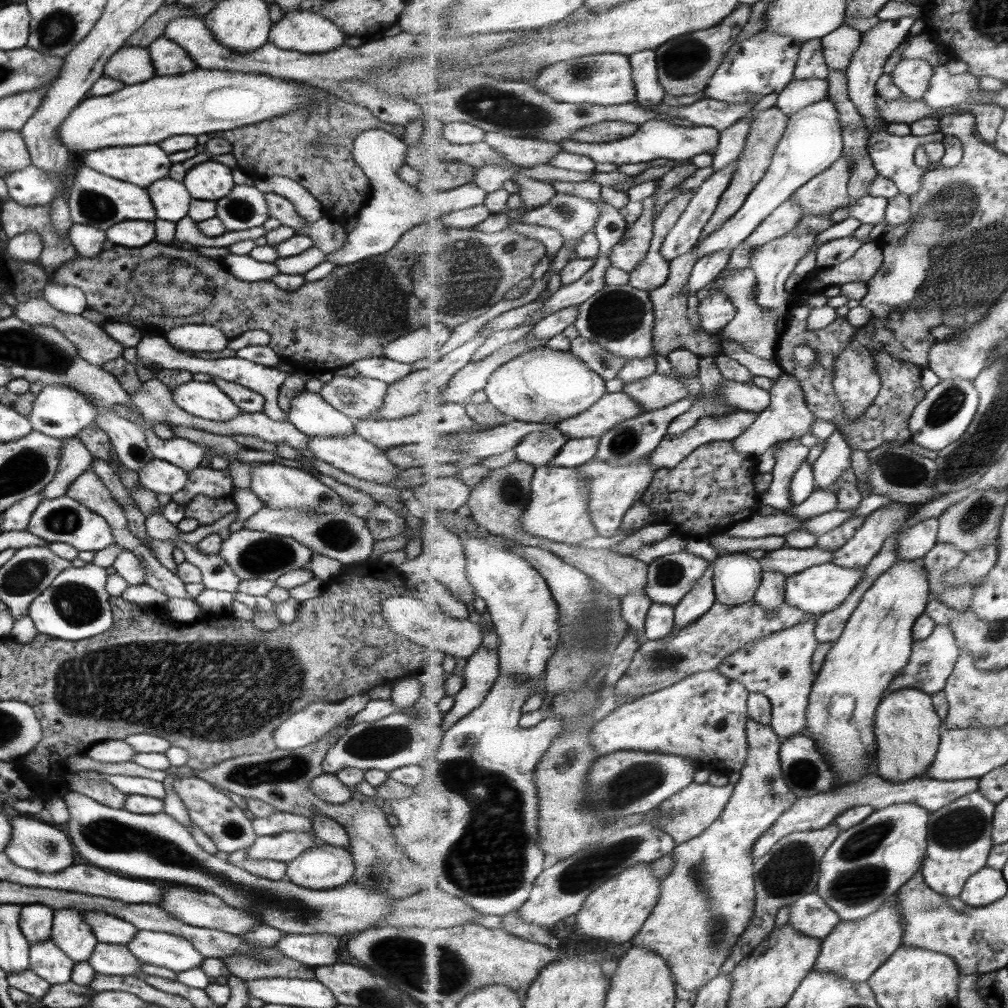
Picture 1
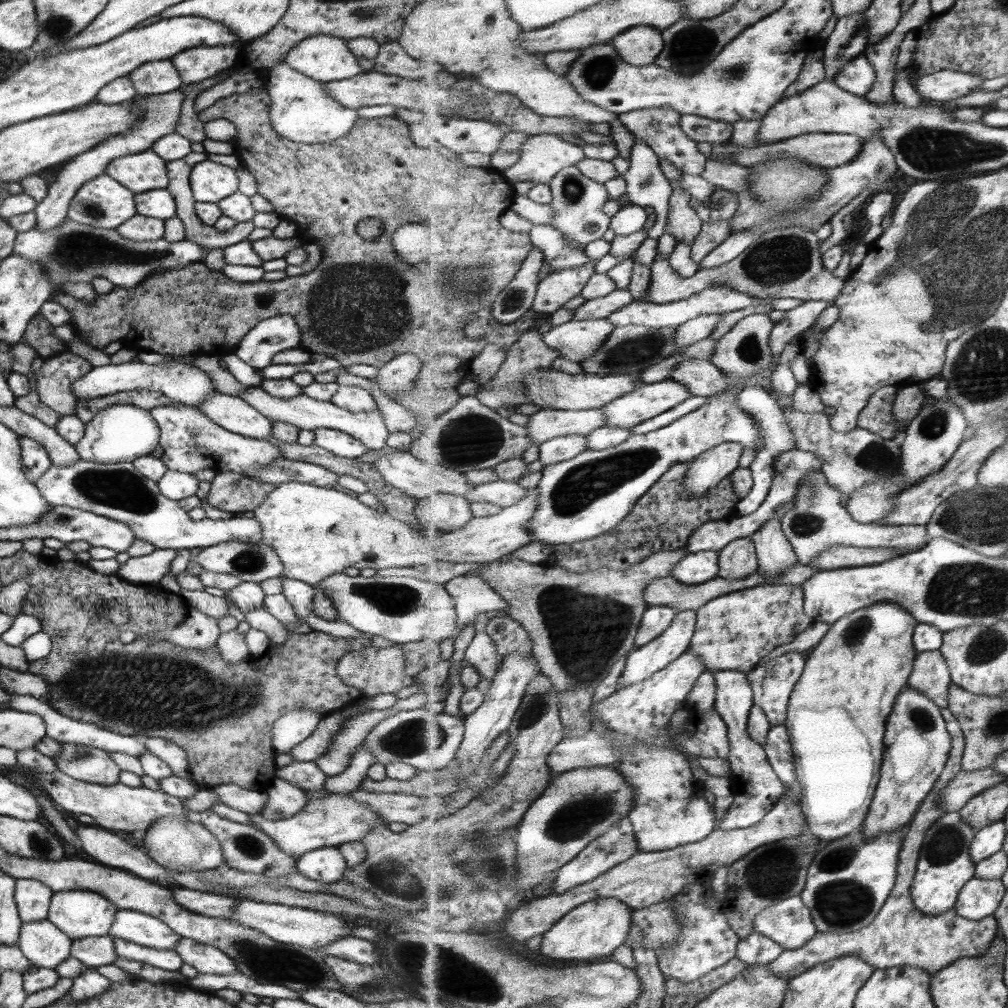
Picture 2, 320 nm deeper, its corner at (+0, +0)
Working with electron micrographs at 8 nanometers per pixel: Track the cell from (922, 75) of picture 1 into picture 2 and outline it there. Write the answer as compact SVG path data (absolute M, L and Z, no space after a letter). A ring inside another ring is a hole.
M947 69L915 76L917 92L931 100L941 102L967 96L977 91L984 81L978 74Z

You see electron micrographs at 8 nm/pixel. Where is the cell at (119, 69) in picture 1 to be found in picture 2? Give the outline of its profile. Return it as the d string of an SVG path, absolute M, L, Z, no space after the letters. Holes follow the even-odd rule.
M154 60L141 64L127 78L131 81L136 96L165 94L183 85L170 60Z

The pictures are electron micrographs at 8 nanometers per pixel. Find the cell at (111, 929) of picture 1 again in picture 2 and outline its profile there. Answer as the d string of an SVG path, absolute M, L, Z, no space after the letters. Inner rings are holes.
M125 909L114 914L108 934L111 938L122 938L155 950L171 950L180 939L179 935L157 917Z

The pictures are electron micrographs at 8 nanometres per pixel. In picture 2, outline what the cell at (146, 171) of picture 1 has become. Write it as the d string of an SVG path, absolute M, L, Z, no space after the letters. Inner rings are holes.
M145 150L111 160L104 174L135 195L167 187L165 164L153 151Z

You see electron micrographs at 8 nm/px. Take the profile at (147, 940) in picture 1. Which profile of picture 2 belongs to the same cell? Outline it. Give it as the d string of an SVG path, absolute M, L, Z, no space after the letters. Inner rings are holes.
M180 937L173 950L180 954L185 964L193 966L199 974L225 976L237 971L234 962L218 948L199 944L191 939Z

